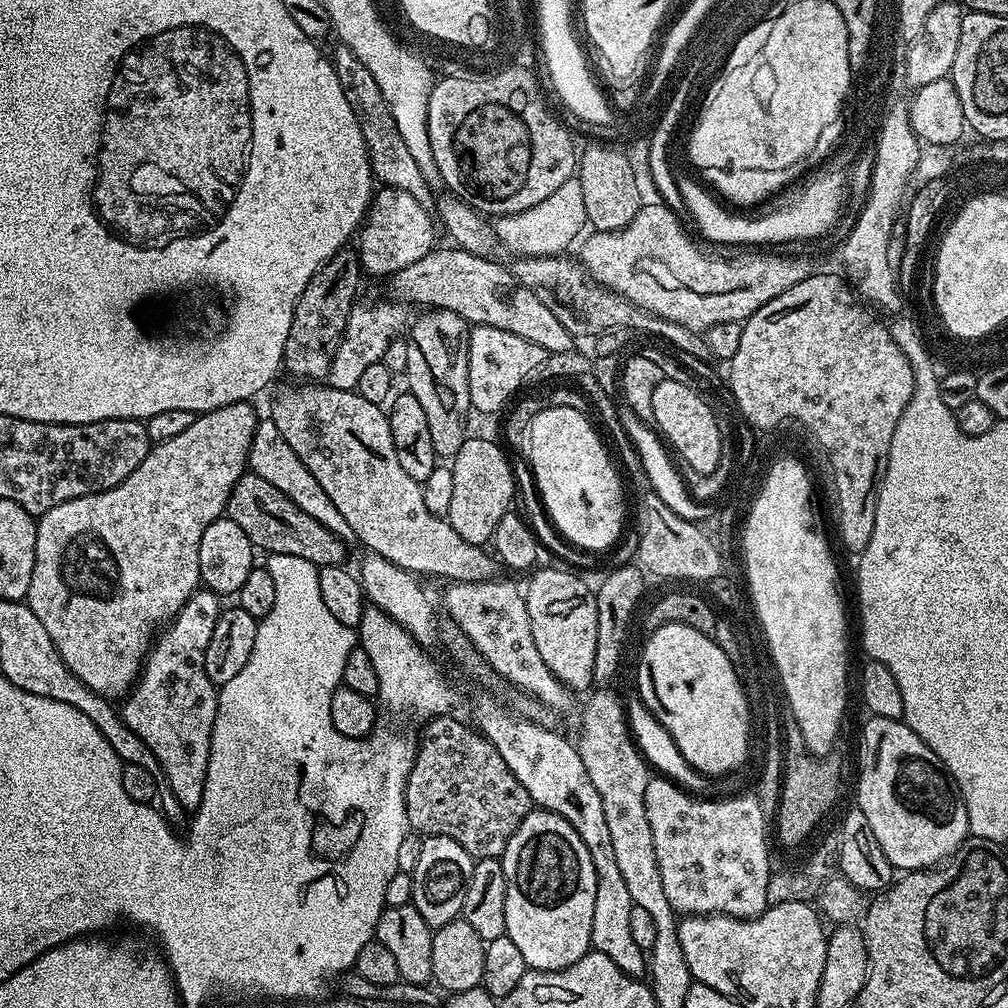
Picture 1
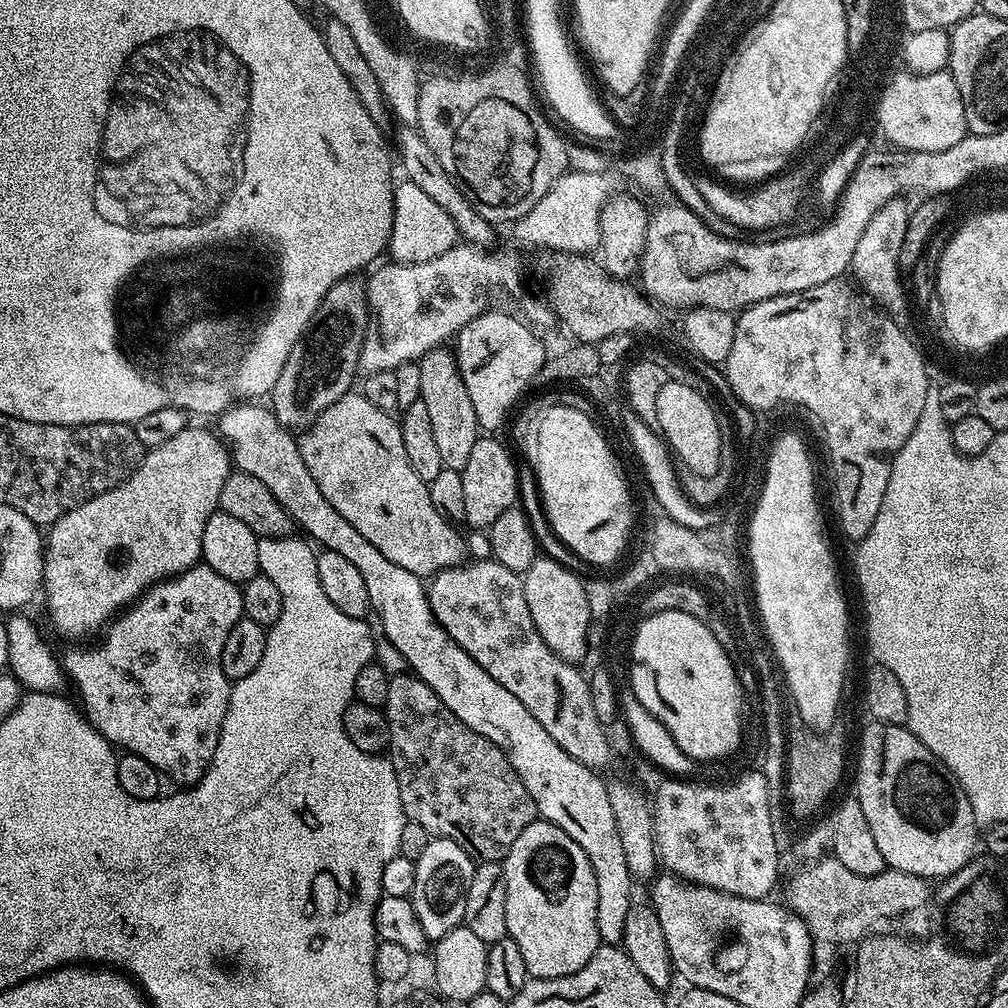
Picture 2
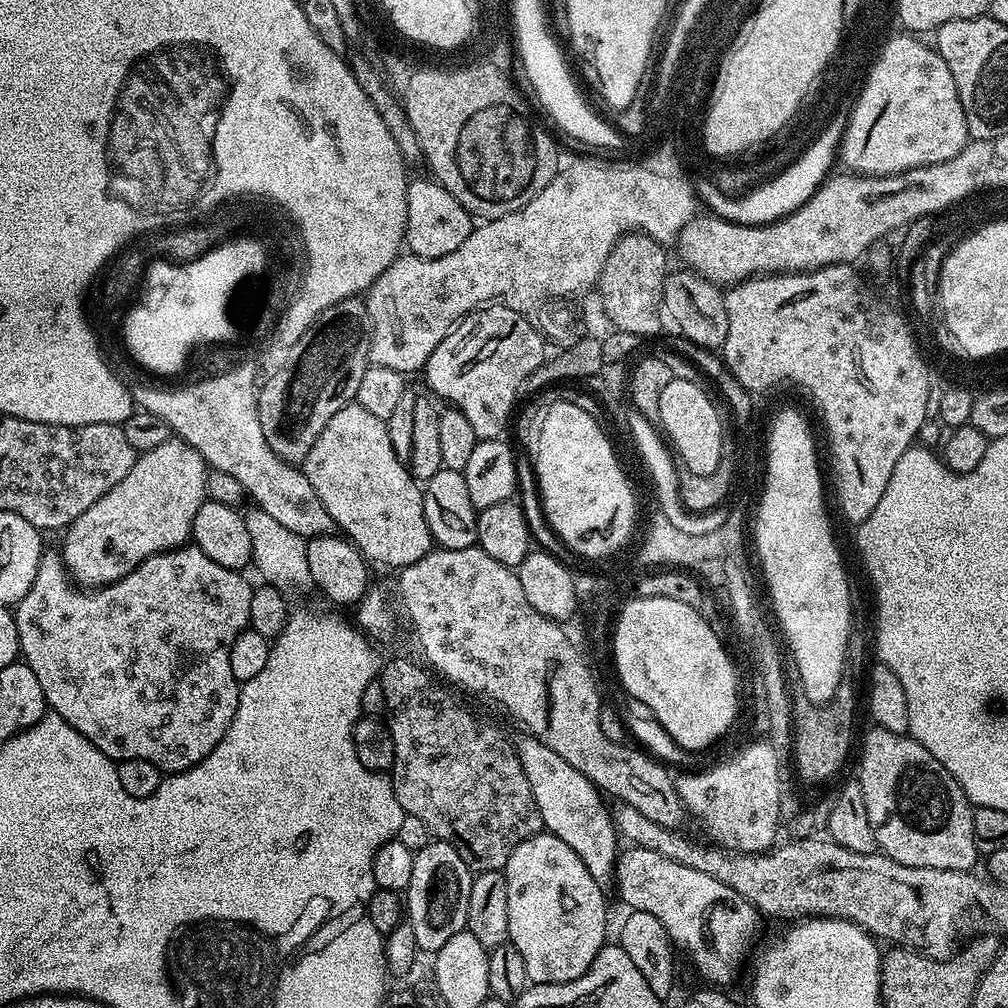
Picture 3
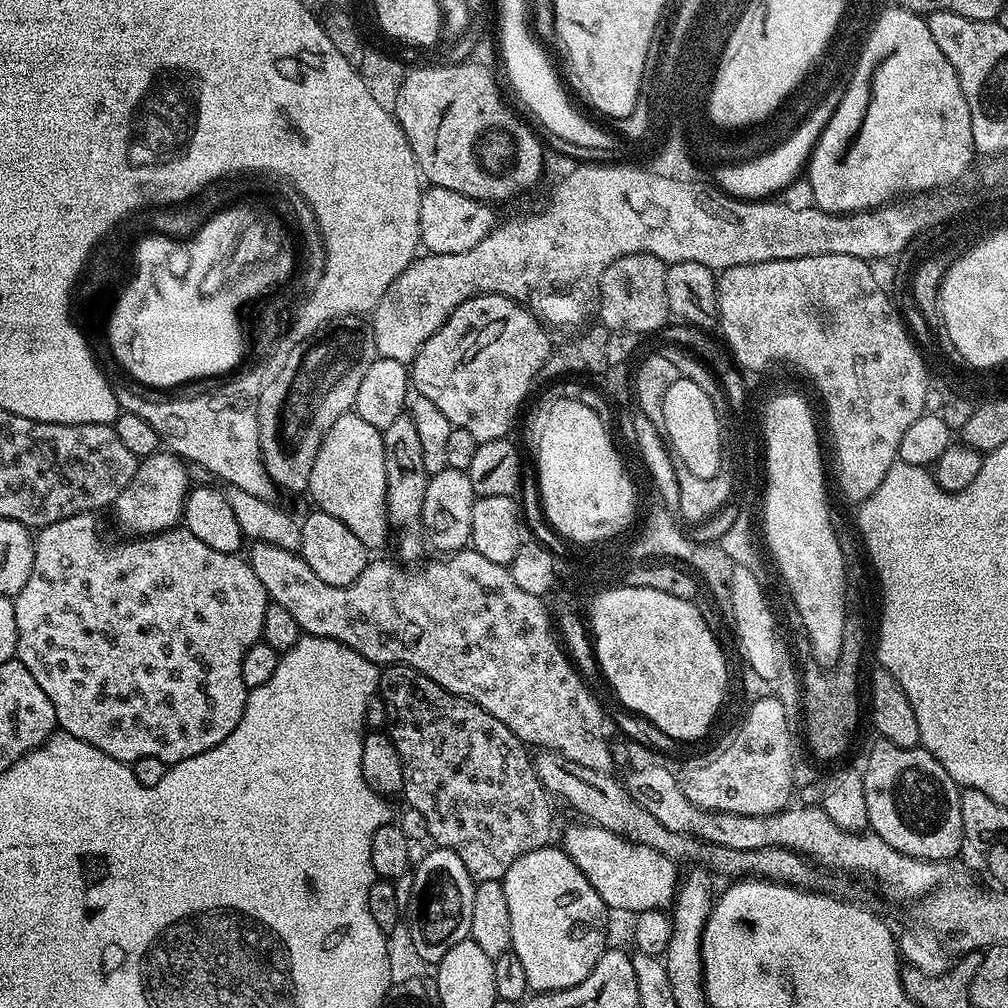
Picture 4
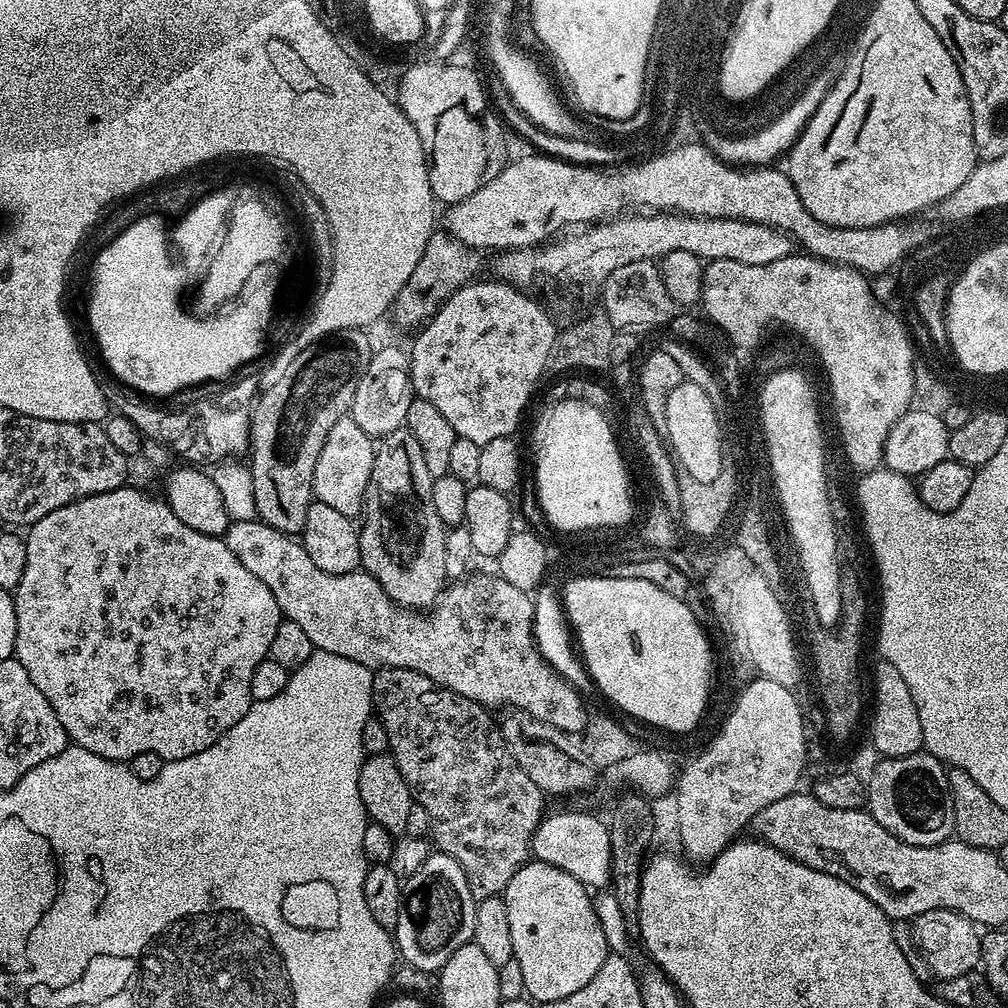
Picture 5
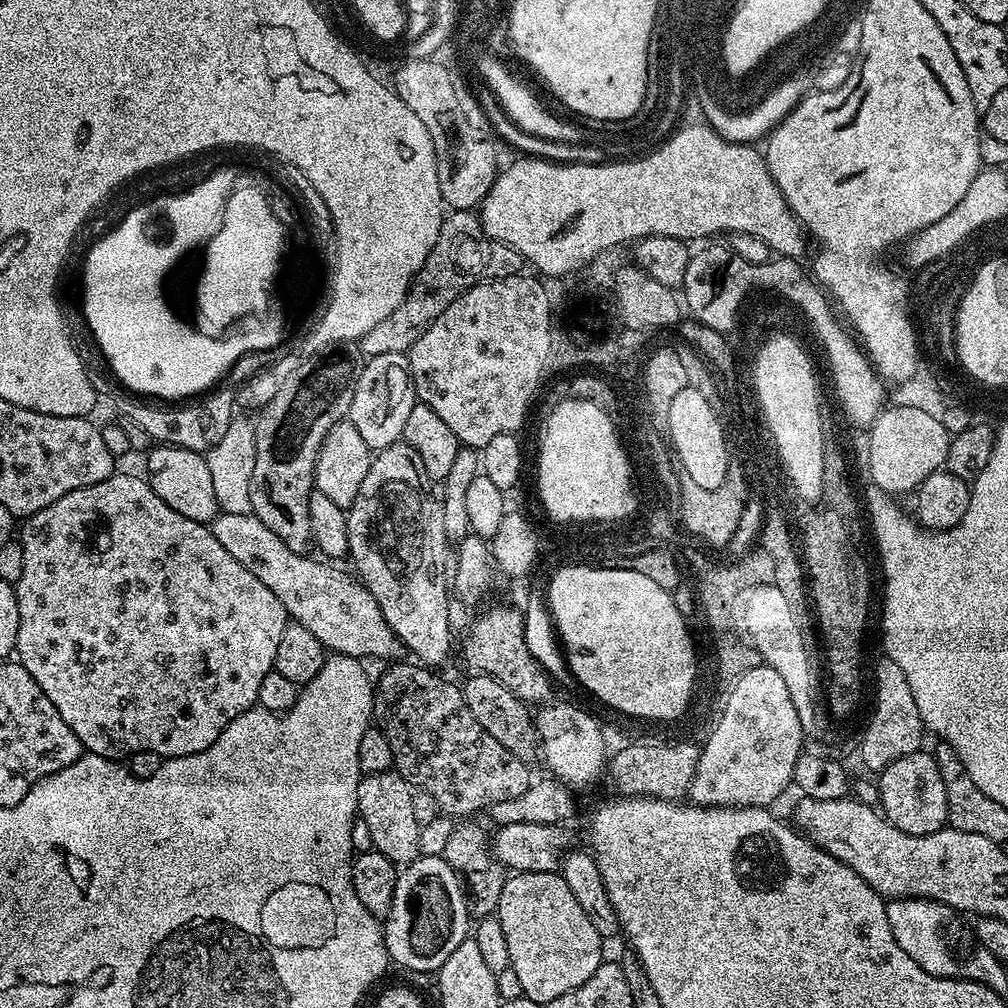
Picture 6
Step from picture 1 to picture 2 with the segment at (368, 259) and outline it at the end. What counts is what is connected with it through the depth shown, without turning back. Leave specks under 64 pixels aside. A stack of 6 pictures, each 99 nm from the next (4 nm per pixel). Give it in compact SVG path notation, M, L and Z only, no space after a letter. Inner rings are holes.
M401 179L392 189L392 229L387 251L397 264L430 262L438 254L446 254L458 242L454 218L442 210L442 206L431 200L414 182Z

